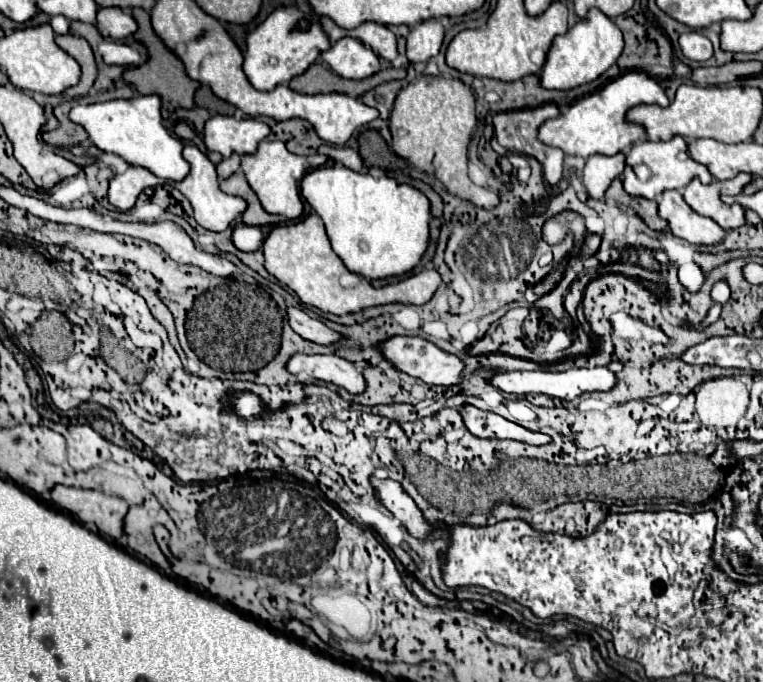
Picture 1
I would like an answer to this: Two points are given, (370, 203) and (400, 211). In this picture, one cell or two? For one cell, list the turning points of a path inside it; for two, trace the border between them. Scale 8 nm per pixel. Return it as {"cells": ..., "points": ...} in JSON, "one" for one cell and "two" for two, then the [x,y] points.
{"cells":"one","points":[[385,205]]}

